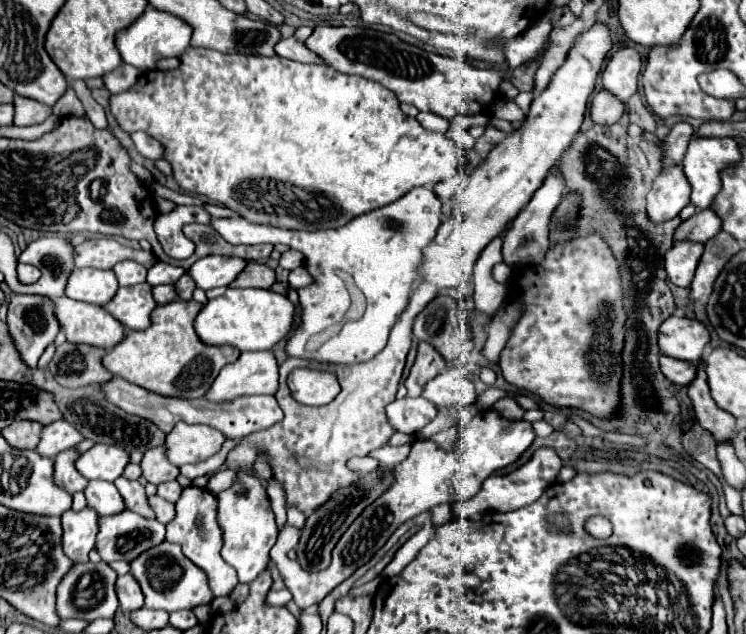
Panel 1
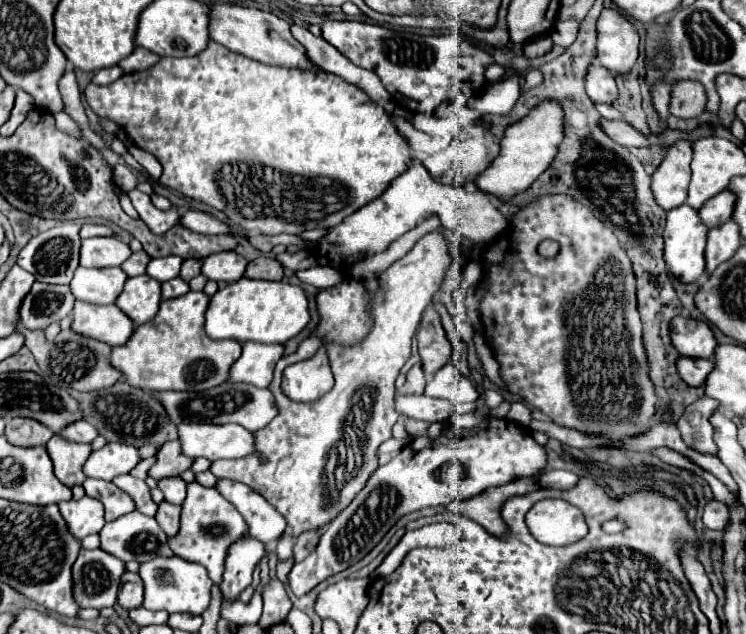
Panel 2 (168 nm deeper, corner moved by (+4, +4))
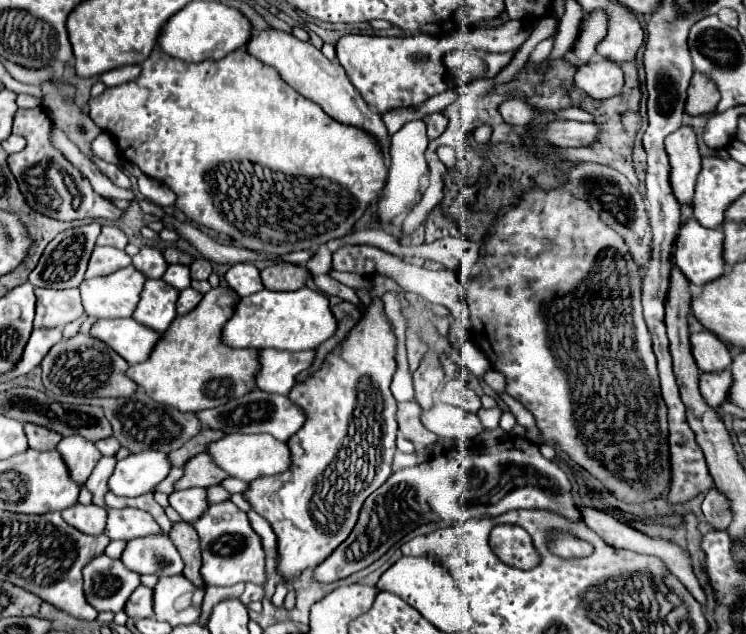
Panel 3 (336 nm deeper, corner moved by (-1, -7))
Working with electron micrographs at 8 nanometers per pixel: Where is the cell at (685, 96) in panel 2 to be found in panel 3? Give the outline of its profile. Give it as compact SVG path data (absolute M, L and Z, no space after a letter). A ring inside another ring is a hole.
M695 72L687 90L687 102L685 102L685 112L689 116L701 116L701 114L709 114L715 110L719 102L719 92L715 88L715 84L705 78L703 74Z

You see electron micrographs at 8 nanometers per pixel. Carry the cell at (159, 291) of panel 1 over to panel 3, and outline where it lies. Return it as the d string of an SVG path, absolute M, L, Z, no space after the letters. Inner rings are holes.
M187 288L187 290L181 290L179 298L177 298L177 314L187 314L191 312L199 302L201 302L201 294L193 288Z

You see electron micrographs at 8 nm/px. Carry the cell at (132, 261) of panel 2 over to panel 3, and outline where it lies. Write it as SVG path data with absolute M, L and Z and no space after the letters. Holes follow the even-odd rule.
M141 248L137 256L133 256L133 266L139 272L145 272L147 278L161 278L167 270L167 262L157 248Z

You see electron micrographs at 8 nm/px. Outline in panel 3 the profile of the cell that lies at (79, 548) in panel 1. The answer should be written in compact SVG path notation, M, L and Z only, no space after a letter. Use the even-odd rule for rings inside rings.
M75 504L71 508L65 508L61 512L61 516L67 524L71 524L73 528L77 528L83 534L99 536L105 530L107 512L105 512L105 508L99 508L95 504L89 504L89 506Z

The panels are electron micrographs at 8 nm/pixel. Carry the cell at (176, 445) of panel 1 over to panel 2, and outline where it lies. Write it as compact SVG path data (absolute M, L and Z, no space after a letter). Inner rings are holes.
M188 423L178 425L180 443L184 445L184 455L196 459L206 457L210 461L218 459L240 459L256 453L254 433L240 425L208 425L208 423Z

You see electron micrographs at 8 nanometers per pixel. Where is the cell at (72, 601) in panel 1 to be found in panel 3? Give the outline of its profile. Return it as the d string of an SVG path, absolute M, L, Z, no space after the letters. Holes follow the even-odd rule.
M105 554L93 558L83 568L85 598L97 612L123 610L131 592L139 586L139 574L125 568L121 560L113 560Z

